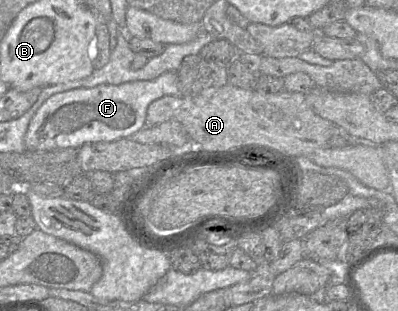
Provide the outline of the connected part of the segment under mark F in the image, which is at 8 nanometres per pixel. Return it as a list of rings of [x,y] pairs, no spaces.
[[[177,71],[165,72],[154,80],[101,84],[56,93],[31,118],[24,138],[26,151],[78,148],[86,143],[128,138],[146,126],[148,106],[169,95],[179,95]]]

